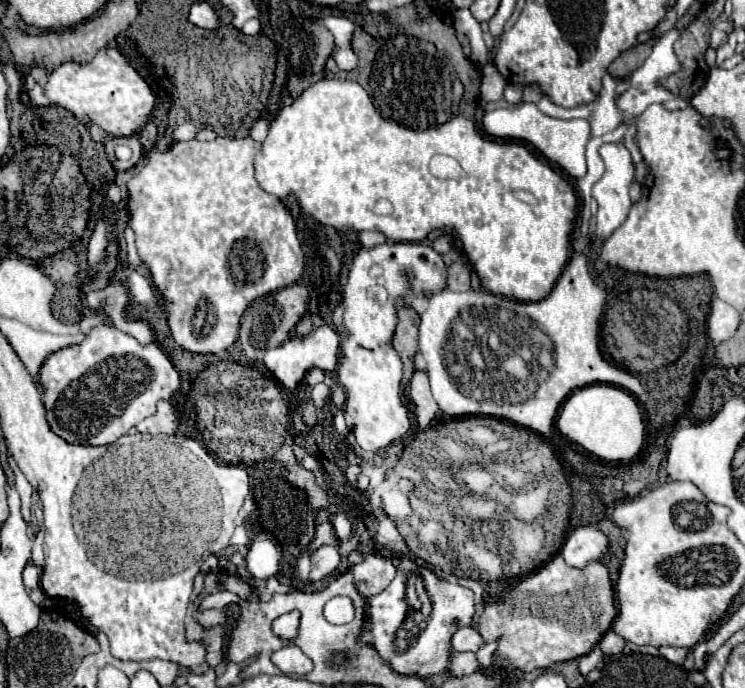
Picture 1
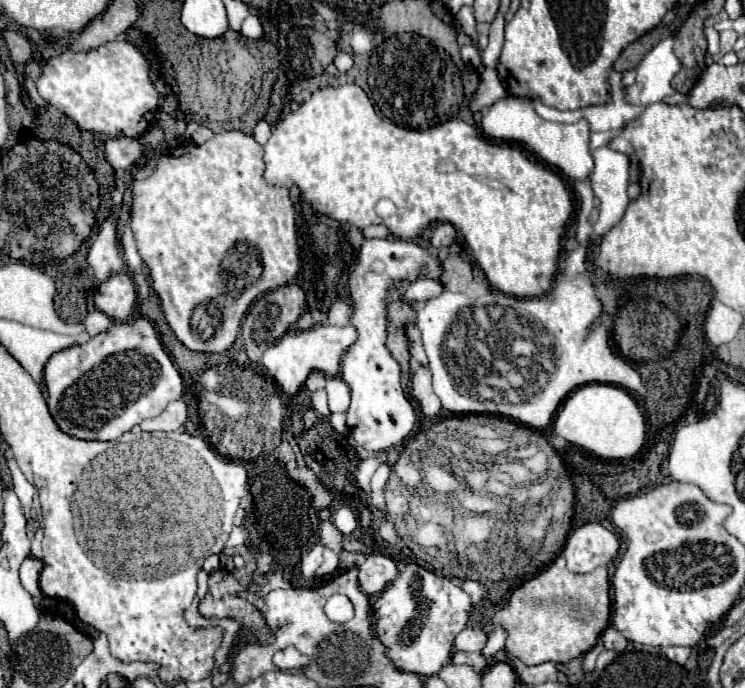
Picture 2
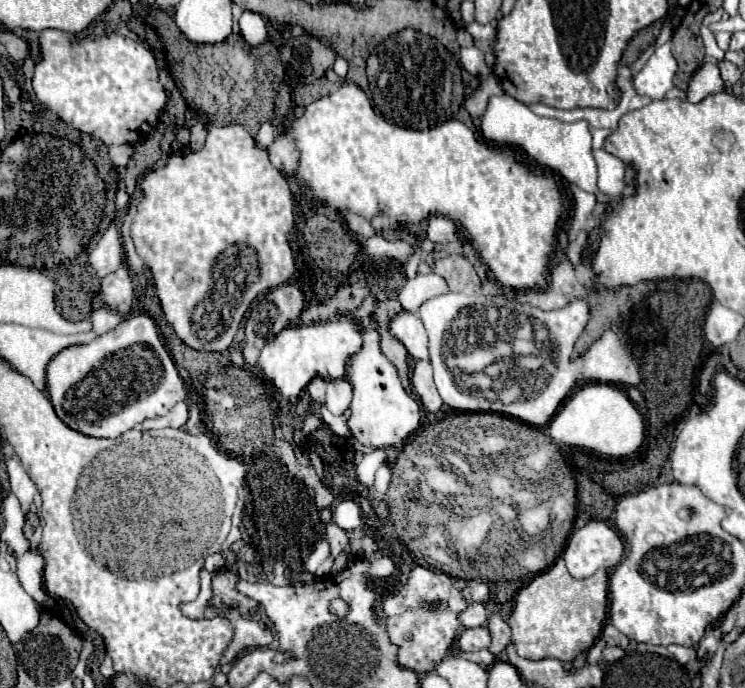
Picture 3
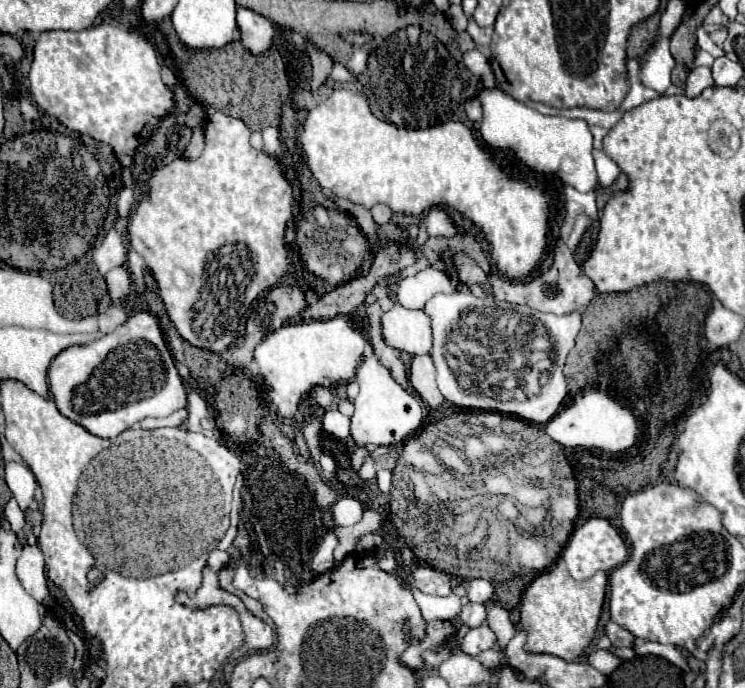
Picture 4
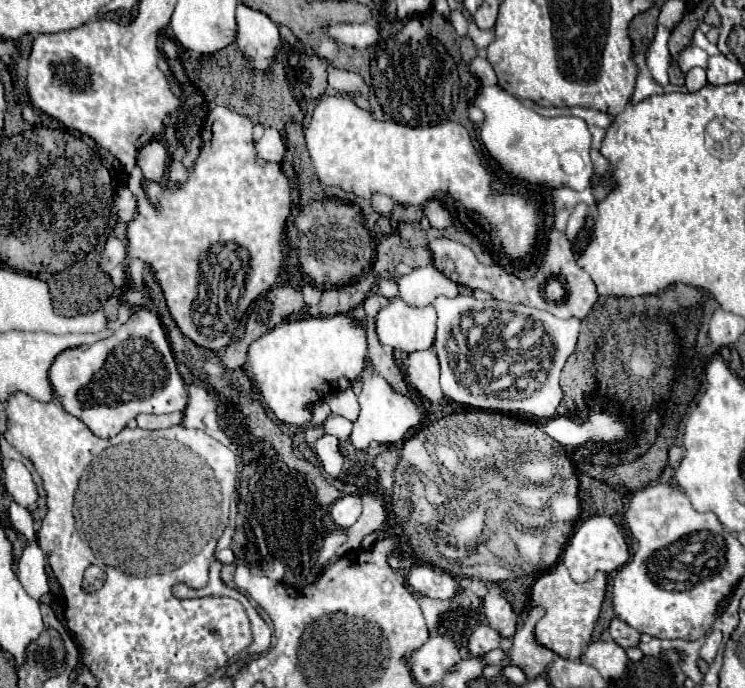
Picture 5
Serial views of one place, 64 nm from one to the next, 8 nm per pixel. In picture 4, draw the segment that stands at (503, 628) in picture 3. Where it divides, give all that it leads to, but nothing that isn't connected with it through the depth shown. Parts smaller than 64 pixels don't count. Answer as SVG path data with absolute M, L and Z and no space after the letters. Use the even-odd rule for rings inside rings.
M494 604L494 606L488 608L488 618L486 620L488 620L490 630L496 634L496 648L504 650L506 644L510 642L510 638L516 634L516 628L514 628L508 612L502 606Z

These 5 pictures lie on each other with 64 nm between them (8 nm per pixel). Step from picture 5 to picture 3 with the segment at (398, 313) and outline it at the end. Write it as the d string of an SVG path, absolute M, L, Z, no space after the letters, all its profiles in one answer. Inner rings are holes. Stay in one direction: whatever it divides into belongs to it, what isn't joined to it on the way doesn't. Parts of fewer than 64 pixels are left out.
M400 312L390 322L390 332L406 346L408 354L416 360L428 360L428 336L420 318L412 312Z

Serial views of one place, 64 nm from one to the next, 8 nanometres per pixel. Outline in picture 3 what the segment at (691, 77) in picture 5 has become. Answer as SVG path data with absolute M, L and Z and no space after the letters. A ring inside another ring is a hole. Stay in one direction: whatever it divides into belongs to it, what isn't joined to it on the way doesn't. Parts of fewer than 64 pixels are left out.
M702 64L702 68L692 76L690 86L688 86L688 102L698 104L706 96L712 96L716 92L724 92L724 80L720 76L718 64Z

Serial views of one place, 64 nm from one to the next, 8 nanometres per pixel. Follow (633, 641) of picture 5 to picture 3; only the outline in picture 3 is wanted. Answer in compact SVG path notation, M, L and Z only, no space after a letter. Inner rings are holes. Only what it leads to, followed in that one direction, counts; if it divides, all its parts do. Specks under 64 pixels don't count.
M608 624L608 626L602 630L602 638L606 640L608 646L618 646L618 648L622 648L622 650L626 650L628 644L630 644L630 640L628 640L620 630L616 630L612 624Z

